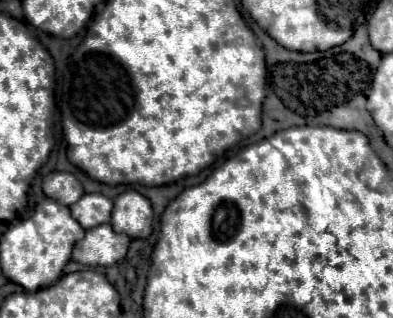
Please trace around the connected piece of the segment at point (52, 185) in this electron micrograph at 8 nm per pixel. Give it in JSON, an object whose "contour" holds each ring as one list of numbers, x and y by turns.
{"contour":[[66,171,48,173,44,177,42,189,44,189,46,197,50,197,62,205,72,205,84,195,80,181,72,173,66,173]]}

